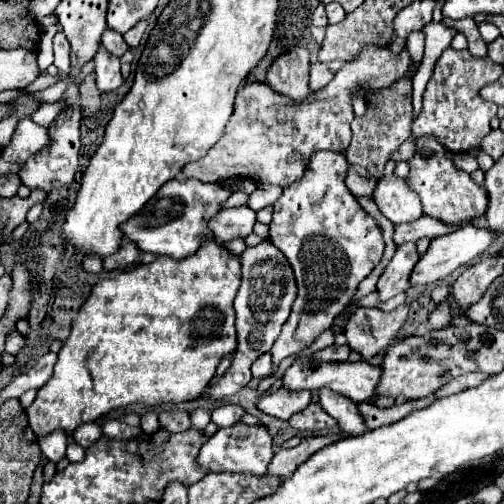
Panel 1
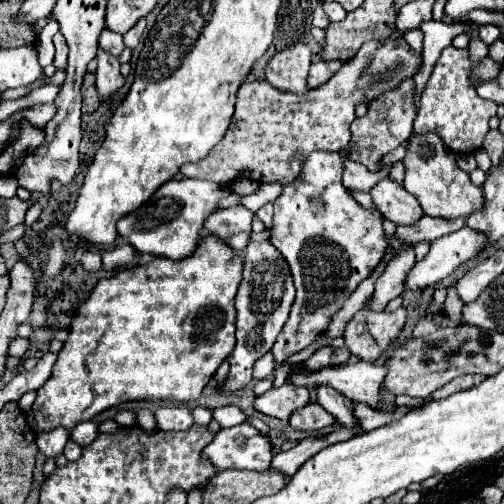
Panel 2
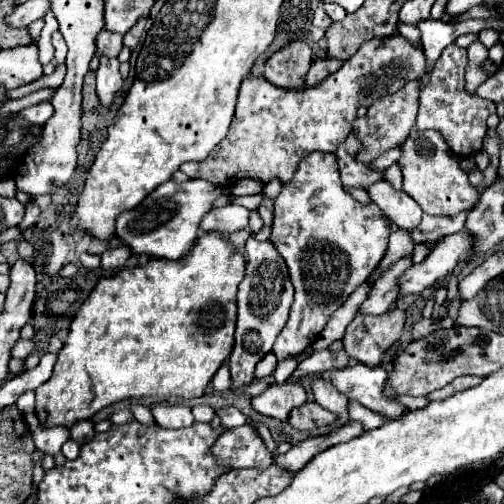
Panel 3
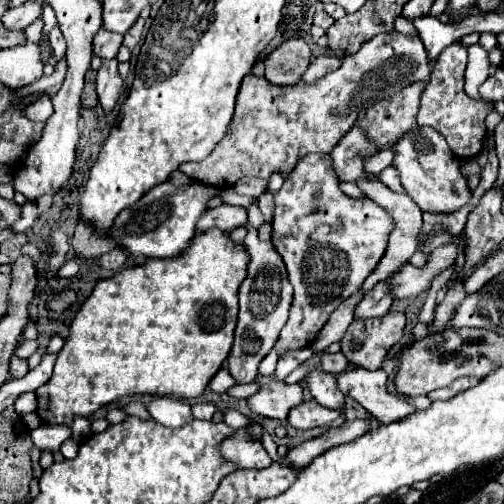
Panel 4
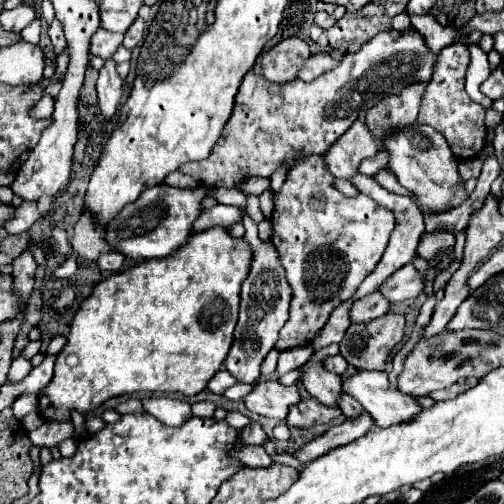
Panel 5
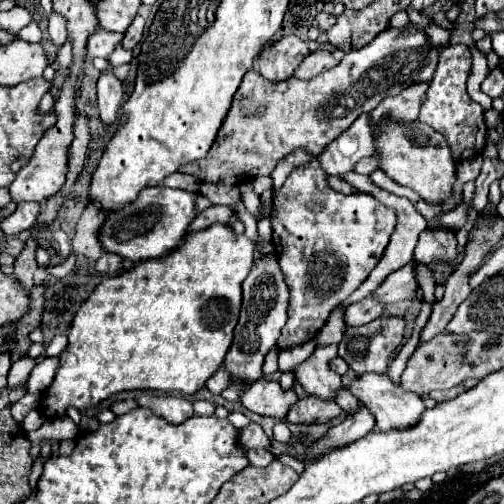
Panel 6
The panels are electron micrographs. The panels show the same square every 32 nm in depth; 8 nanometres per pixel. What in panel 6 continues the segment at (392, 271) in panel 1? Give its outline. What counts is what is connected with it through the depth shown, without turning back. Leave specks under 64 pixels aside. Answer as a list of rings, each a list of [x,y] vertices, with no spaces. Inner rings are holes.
[[[366,296],[364,300],[356,302],[356,304],[350,304],[346,308],[346,324],[348,326],[362,326],[362,324],[368,324],[376,318],[382,316],[384,312],[384,302],[376,296]]]

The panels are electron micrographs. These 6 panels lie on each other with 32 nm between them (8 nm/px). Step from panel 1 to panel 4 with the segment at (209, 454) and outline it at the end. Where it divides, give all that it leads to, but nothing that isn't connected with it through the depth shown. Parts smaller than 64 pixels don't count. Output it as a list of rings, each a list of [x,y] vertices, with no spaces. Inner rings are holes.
[[[238,428],[232,436],[224,438],[218,452],[226,462],[232,462],[238,468],[268,468],[272,464],[262,442],[254,440],[248,428]]]

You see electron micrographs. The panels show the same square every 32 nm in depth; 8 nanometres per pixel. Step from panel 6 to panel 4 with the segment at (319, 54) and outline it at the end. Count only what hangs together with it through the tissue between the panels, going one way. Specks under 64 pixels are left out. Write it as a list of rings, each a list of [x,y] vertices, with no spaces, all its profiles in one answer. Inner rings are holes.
[[[318,56],[318,58],[314,58],[312,62],[310,62],[310,66],[308,66],[308,70],[304,72],[304,82],[308,84],[312,84],[312,82],[316,82],[320,76],[326,76],[328,72],[332,72],[334,68],[338,68],[342,62],[338,60],[338,58],[334,58],[334,56]]]

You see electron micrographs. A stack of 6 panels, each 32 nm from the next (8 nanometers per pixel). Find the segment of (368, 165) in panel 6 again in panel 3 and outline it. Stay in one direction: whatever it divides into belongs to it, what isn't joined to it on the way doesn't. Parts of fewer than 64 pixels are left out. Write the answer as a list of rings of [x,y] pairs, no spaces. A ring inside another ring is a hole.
[[[394,148],[392,150],[389,150],[385,152],[384,154],[381,154],[372,164],[370,165],[370,168],[373,171],[382,171],[391,166],[392,164],[396,163],[400,156],[402,150],[400,148]]]

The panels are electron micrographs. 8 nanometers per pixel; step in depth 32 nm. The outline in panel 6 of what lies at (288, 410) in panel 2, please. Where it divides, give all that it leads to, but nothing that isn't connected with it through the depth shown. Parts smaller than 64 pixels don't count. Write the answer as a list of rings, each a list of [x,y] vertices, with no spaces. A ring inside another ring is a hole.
[[[256,380],[248,384],[248,390],[242,394],[242,404],[256,414],[272,416],[276,420],[284,420],[288,408],[298,402],[294,388],[284,390],[276,380]]]

